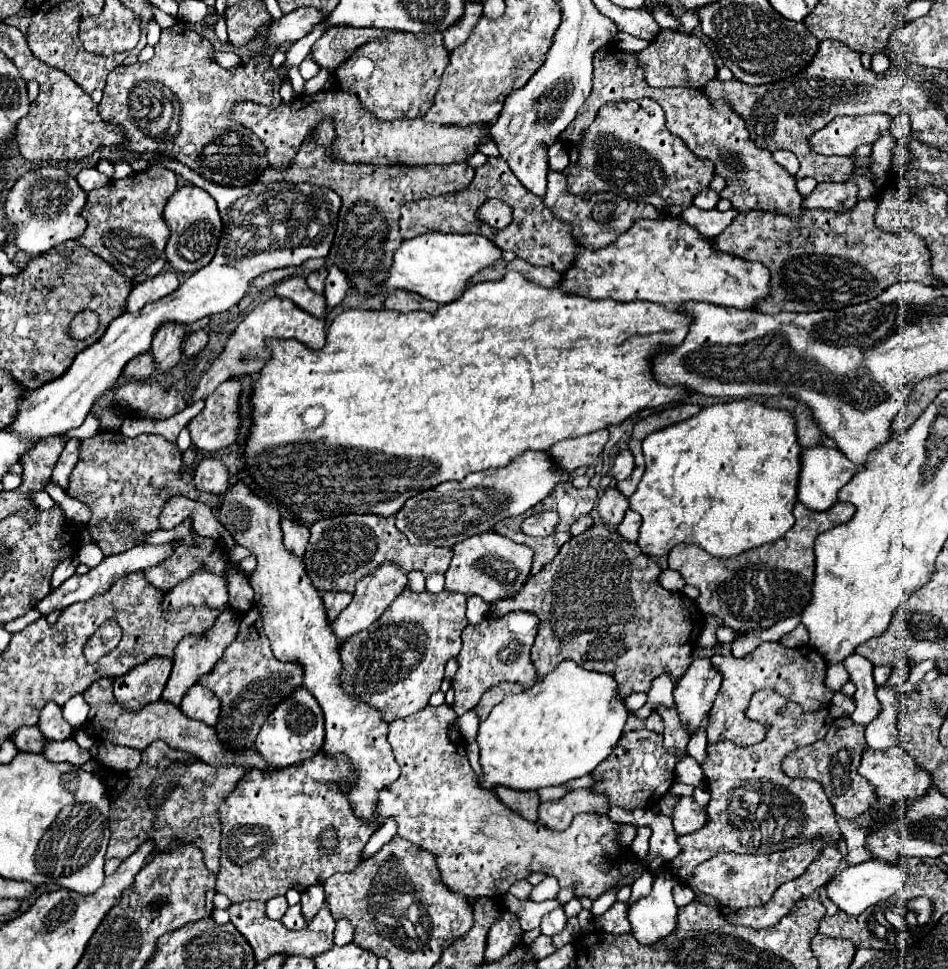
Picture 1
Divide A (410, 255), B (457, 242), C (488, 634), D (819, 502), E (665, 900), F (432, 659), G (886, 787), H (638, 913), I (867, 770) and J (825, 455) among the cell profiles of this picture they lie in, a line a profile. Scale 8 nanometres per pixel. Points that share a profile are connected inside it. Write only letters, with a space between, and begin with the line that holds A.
A B
C
D J
E H
F
G I

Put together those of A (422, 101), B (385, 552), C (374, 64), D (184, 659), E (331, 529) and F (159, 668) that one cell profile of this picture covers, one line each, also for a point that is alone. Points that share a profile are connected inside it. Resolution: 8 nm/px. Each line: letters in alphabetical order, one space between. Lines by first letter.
A C
B E
D
F

